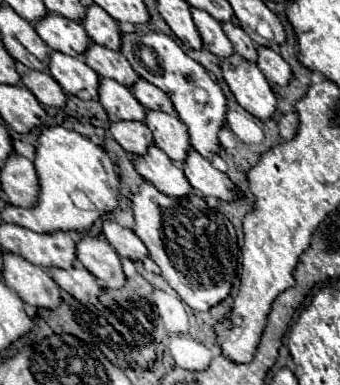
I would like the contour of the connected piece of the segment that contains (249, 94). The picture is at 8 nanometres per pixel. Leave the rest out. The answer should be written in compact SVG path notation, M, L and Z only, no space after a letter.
M232 54L224 58L220 66L224 80L244 110L260 120L270 120L276 114L276 96L254 62L246 62L246 58Z

